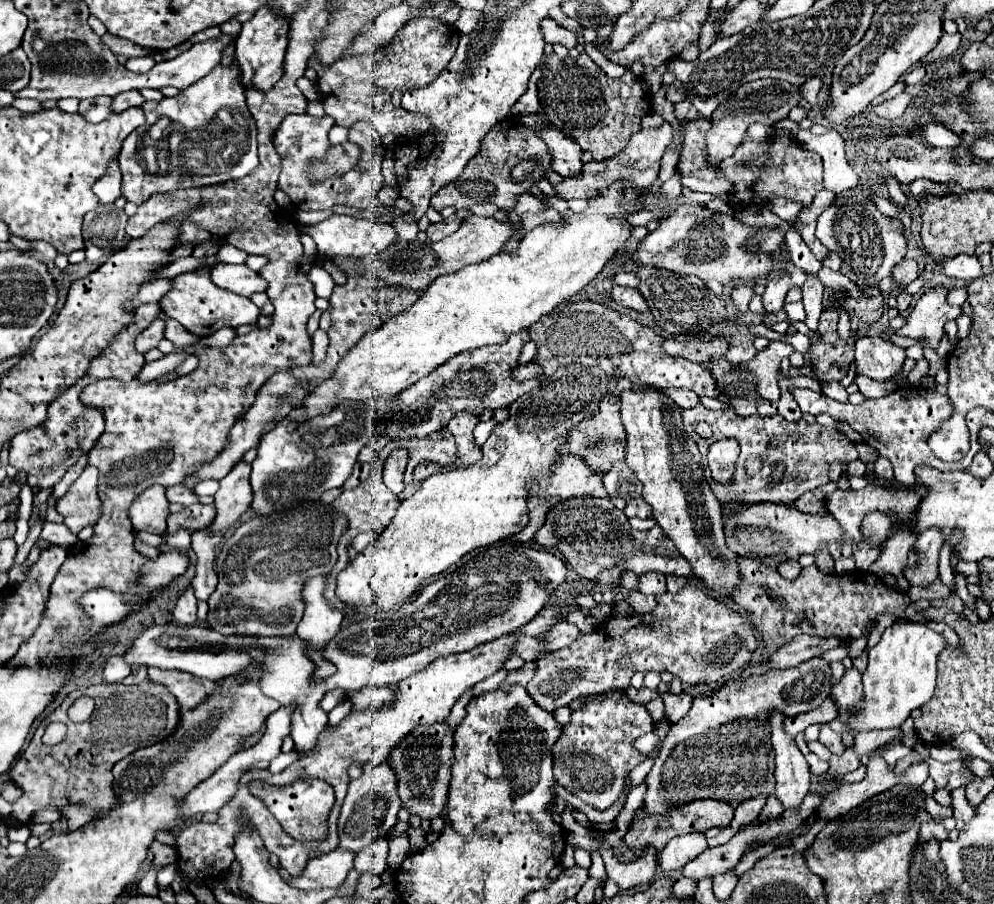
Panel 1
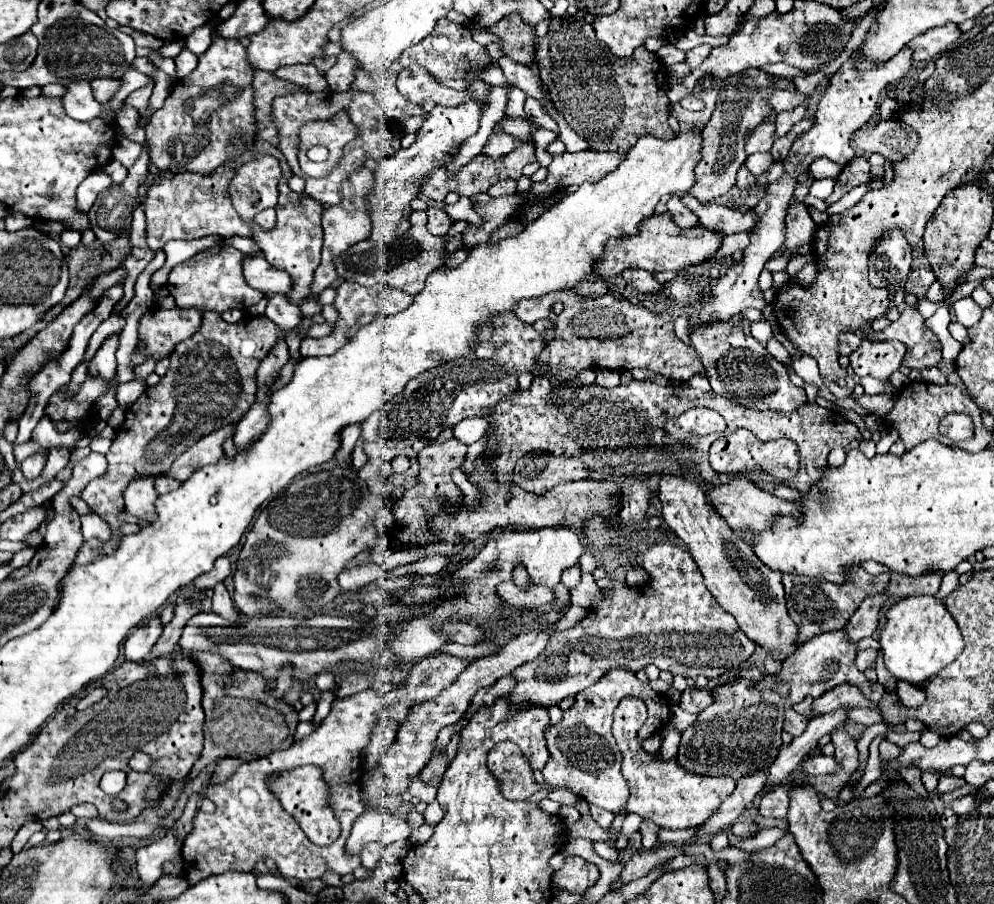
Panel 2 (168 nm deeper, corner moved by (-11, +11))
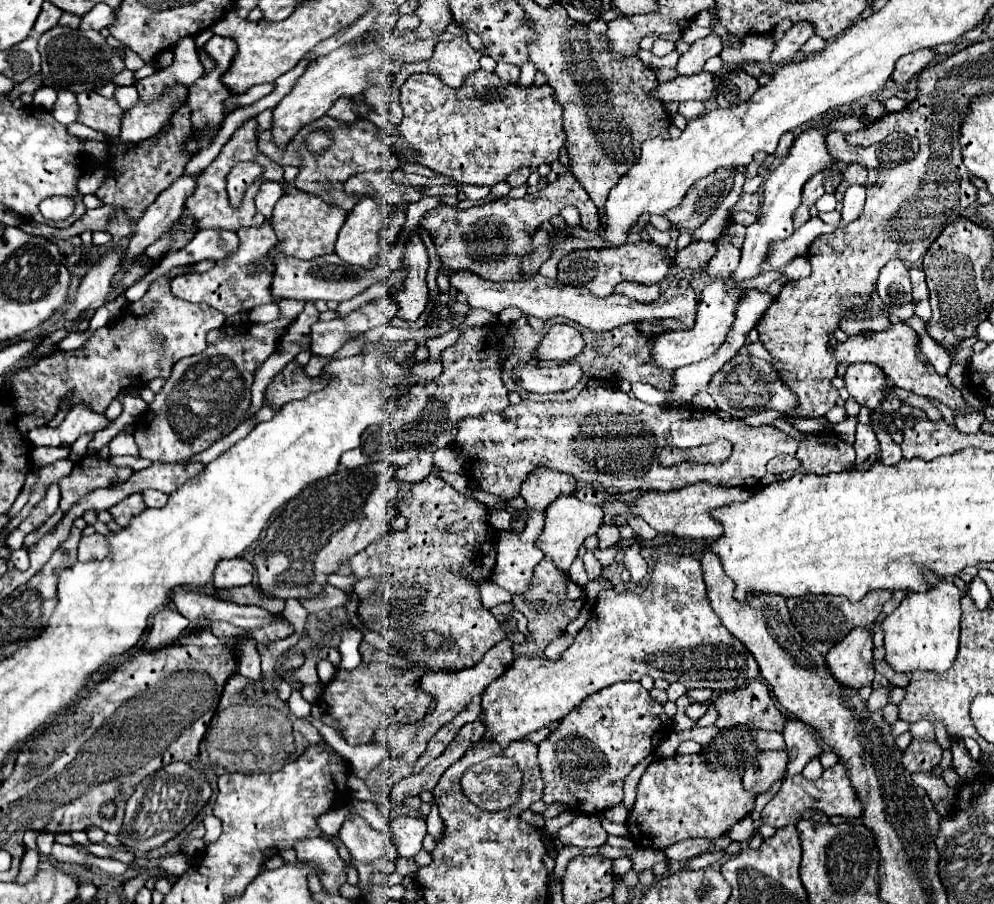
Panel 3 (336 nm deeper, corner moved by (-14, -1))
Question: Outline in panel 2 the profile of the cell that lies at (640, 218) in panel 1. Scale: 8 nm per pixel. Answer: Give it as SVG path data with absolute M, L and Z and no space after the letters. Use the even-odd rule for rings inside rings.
M690 194L682 196L680 202L684 206L688 206L700 220L702 226L712 228L712 230L720 230L724 234L734 234L734 232L752 232L760 218L756 216L754 208L750 208L748 212L740 212L740 210L732 210L724 204L702 204L696 198L692 198Z

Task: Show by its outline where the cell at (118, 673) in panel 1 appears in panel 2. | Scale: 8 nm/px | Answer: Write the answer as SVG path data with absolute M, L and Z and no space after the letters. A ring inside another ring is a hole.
M158 618L150 620L144 626L138 626L136 632L132 632L126 642L124 642L124 656L130 662L142 662L150 648L154 646L154 642L158 640L158 636L162 634L162 624Z

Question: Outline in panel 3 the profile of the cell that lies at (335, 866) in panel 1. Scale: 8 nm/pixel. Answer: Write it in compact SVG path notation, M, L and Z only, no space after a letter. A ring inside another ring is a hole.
M401 816L401 818L395 818L393 834L397 838L399 856L411 858L411 856L415 856L421 850L423 838L427 836L425 818L421 818L421 816Z

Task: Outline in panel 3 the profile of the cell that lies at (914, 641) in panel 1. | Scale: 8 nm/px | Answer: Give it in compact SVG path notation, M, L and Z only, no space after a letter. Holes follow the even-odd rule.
M921 572L931 584L925 592L909 592L899 608L891 612L885 622L885 648L887 664L897 672L911 674L915 670L947 672L951 668L959 648L959 618L961 618L961 592L951 578L941 578L935 572Z

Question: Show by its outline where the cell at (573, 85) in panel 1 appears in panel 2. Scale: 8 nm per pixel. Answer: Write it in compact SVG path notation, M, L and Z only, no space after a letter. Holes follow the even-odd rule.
M566 16L554 18L550 22L548 34L544 38L538 38L536 64L540 66L540 74L546 76L542 78L542 82L550 92L554 108L566 118L568 126L590 144L592 150L626 152L644 134L652 134L662 140L672 140L676 136L674 130L668 126L668 76L664 72L664 66L644 46L636 48L636 52L630 58L618 58L612 52L602 52L602 44L600 40L596 40L596 34L590 28L590 24L578 16Z

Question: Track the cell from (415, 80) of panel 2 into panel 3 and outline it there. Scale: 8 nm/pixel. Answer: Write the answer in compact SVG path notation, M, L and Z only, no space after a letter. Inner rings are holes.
M481 68L475 70L475 72L471 72L459 88L451 88L451 86L443 84L437 76L431 76L431 74L413 74L413 76L409 76L409 80L401 86L401 106L403 106L405 116L403 116L401 124L397 126L399 134L391 134L391 132L387 132L387 130L379 130L379 132L377 132L377 138L383 140L383 144L387 144L389 148L393 148L393 150L397 152L397 158L399 158L401 164L407 162L407 158L403 156L403 152L405 152L405 150L415 150L415 152L417 152L417 158L411 160L411 162L417 162L417 164L421 164L421 166L427 166L427 168L435 170L437 174L449 176L449 178L453 178L453 180L459 182L459 184L493 186L493 184L497 184L497 182L501 182L501 180L505 180L505 178L507 178L513 170L517 170L517 168L523 168L523 166L527 166L527 168L529 168L529 166L539 166L539 164L543 164L543 162L547 162L547 164L555 162L555 160L559 158L561 146L565 144L565 134L563 134L563 108L561 108L561 104L557 104L555 92L553 92L551 86L533 86L533 84L531 84L531 86L523 88L523 86L519 86L519 84L515 84L515 82L505 82L505 80L499 78L497 74L485 72L485 70L481 70Z

